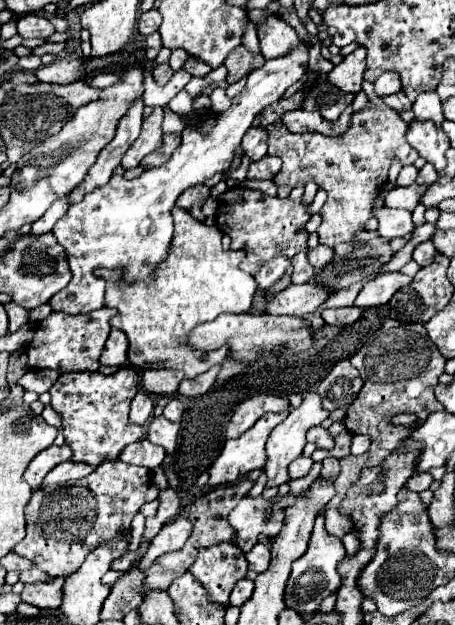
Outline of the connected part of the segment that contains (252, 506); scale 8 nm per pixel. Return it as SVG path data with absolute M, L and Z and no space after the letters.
M246 494L228 514L228 522L236 532L236 546L242 552L252 550L252 546L258 544L260 534L264 534L266 538L278 536L284 522L284 514L272 514L270 518L266 518L266 512L270 508L272 500L266 500L264 496Z

